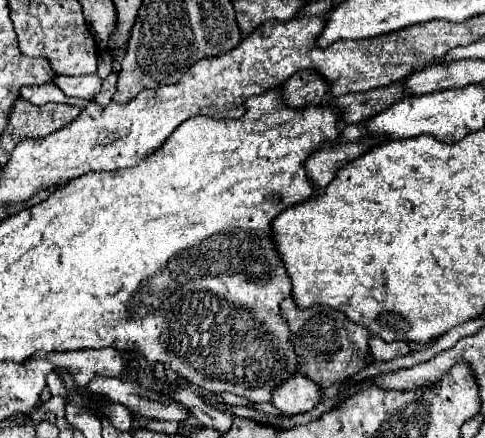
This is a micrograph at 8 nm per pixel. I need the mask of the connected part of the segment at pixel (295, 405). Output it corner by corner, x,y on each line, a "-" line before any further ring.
297,374
273,392
273,406
285,414
303,414
321,402
321,386
311,378

